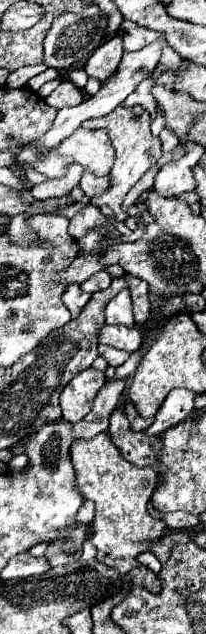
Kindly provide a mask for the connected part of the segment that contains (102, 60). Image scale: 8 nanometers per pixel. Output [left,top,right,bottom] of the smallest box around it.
[85,36,123,82]

